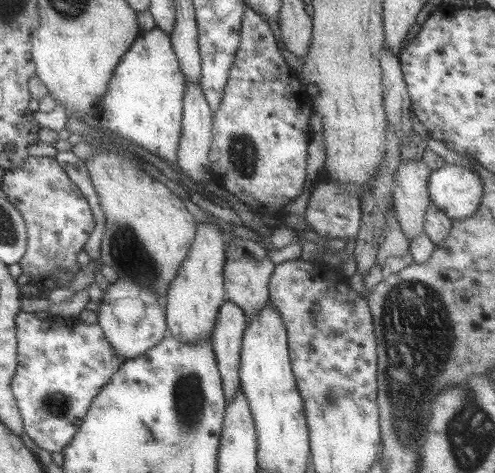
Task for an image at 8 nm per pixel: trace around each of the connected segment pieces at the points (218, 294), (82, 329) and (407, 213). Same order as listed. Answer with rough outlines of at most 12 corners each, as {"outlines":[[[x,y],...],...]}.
{"outlines":[[[197,222],[167,294],[168,333],[211,339],[227,298],[225,234]],[[22,311],[13,391],[64,453],[124,358],[99,323]],[[401,161],[394,215],[410,240],[425,233],[431,172]]]}

